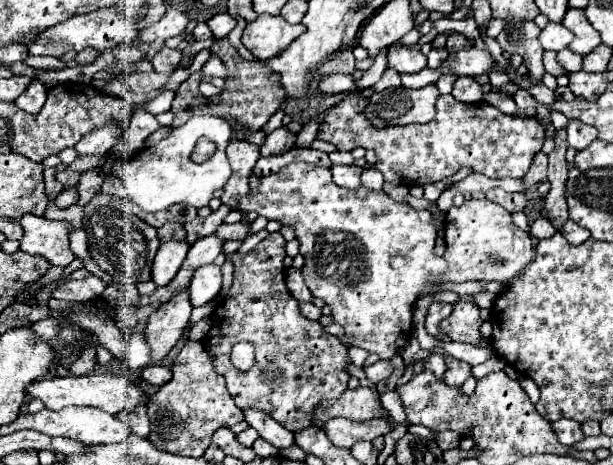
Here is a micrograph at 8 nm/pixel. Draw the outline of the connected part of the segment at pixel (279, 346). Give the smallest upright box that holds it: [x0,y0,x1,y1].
[204,234,348,432]

